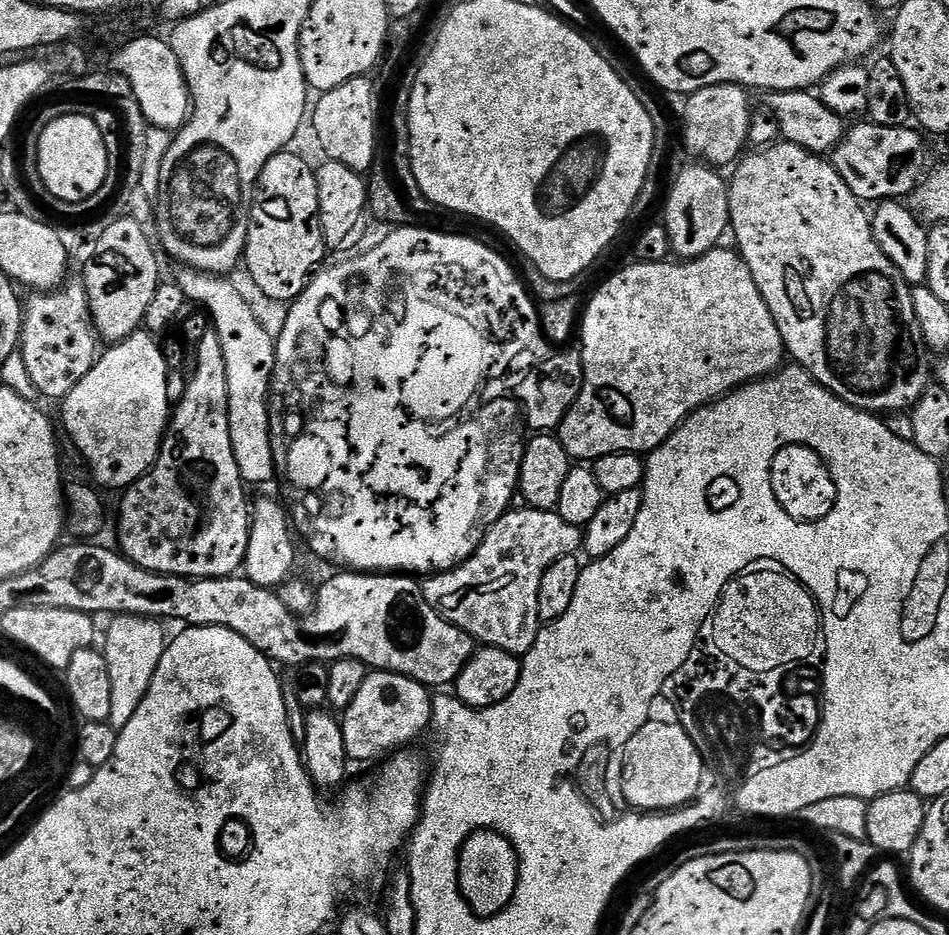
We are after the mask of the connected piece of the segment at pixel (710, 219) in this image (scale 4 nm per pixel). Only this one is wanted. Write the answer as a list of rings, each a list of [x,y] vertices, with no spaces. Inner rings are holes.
[[[692,162],[689,168],[684,168],[676,176],[676,181],[671,181],[670,187],[666,192],[666,199],[664,204],[664,217],[662,223],[665,230],[670,234],[670,246],[673,253],[680,260],[696,260],[700,256],[704,256],[721,243],[720,240],[730,228],[730,221],[728,218],[728,180],[725,179],[715,167],[709,166],[703,162]]]

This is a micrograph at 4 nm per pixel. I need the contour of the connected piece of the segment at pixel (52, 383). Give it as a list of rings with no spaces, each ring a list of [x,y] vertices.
[[[69,279],[67,282],[60,285],[59,288],[53,288],[51,292],[37,292],[29,295],[29,300],[22,308],[22,319],[20,322],[20,342],[18,345],[18,360],[24,363],[24,372],[28,375],[28,380],[45,396],[48,400],[63,401],[64,397],[70,394],[70,390],[74,390],[74,386],[78,386],[78,382],[82,382],[82,378],[86,378],[86,374],[90,374],[90,370],[94,366],[98,353],[101,351],[102,344],[96,335],[96,328],[92,324],[92,311],[90,310],[90,302],[88,295],[84,289],[83,283],[79,279]]]

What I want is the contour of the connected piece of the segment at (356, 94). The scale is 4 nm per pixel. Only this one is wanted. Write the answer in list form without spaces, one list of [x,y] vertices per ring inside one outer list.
[[[355,76],[350,82],[342,82],[342,86],[323,93],[310,112],[310,128],[312,124],[323,155],[361,174],[371,172],[378,159],[376,123],[380,120],[380,108],[376,105],[376,88],[370,81],[368,76]]]

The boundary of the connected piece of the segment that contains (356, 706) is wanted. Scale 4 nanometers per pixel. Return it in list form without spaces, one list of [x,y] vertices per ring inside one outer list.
[[[369,671],[368,677],[358,686],[358,694],[343,709],[340,725],[342,739],[346,741],[349,761],[376,760],[403,749],[415,736],[420,736],[432,722],[433,693],[414,678],[397,672]]]

